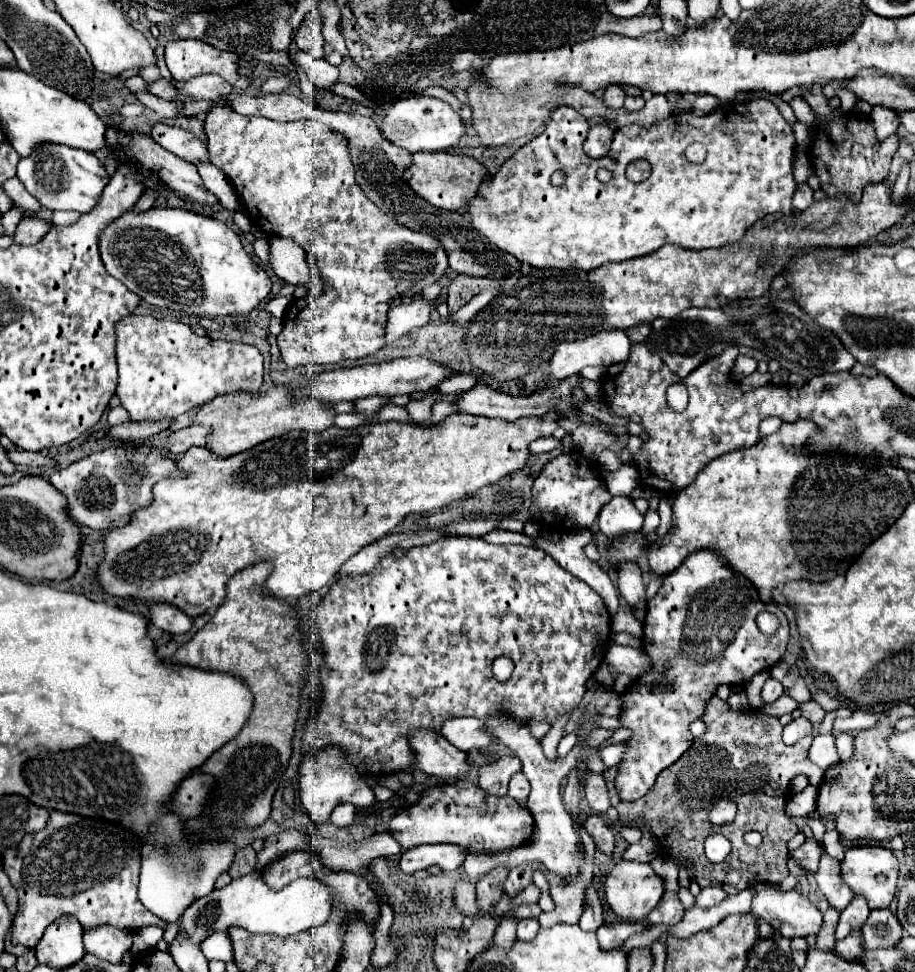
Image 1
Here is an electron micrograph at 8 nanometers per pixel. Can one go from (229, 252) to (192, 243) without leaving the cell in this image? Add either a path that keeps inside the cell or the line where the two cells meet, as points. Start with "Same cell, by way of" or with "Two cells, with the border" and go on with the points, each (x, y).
Same cell, by way of (194, 250)

